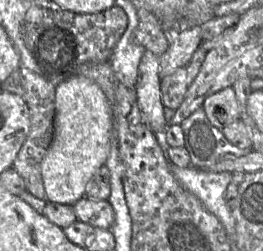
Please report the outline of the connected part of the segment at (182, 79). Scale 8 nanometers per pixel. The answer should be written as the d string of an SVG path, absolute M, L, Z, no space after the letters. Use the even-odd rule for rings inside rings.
M200 45L184 66L161 79L160 88L164 107L173 110L179 108L188 88L198 75L206 54L207 51Z

